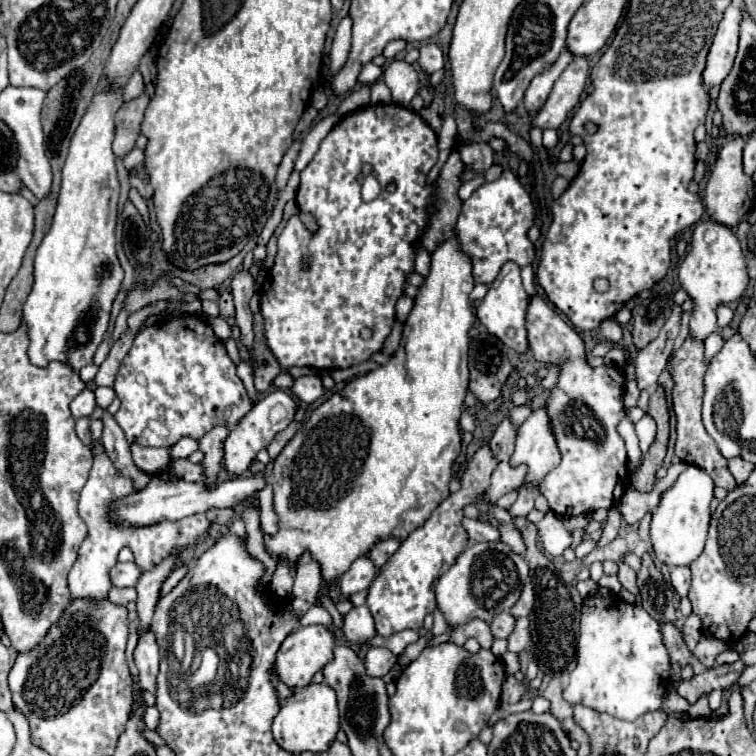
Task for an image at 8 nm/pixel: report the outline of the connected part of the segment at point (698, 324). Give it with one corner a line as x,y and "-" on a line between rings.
697,222
693,230
689,254
685,256
679,268
679,284
693,300
693,314
689,324
691,336
695,340
705,340
711,332
719,332
717,318
715,318
717,306
741,298
749,284
745,256
741,252
735,232
719,222

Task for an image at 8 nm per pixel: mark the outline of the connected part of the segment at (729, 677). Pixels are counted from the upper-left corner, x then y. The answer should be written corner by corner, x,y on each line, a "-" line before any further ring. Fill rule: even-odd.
741,660
733,662
733,664
715,666
715,668
707,669
704,673
695,675
695,678
691,678
689,682
683,680
677,686
677,692
689,704
695,704
701,694
710,694
713,690
721,690
721,688
733,686
739,680
743,668
745,668
745,664

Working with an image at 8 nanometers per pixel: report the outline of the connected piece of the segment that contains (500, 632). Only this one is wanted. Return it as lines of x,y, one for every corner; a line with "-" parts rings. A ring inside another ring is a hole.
501,612
501,614
497,614
497,618
491,620
489,628
495,638
507,638
513,630
513,624
515,624
515,618
509,612

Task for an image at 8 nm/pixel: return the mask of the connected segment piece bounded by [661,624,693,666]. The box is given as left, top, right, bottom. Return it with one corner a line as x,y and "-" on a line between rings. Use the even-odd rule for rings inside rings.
665,624
665,626
661,626
661,636
663,636
663,644
665,644
667,652
669,652
671,662
677,662
677,664
681,664
681,666
691,664
691,660
693,660
691,656
693,656
693,654
689,652
689,648
687,648
683,636
681,636
681,630
677,630
675,624

